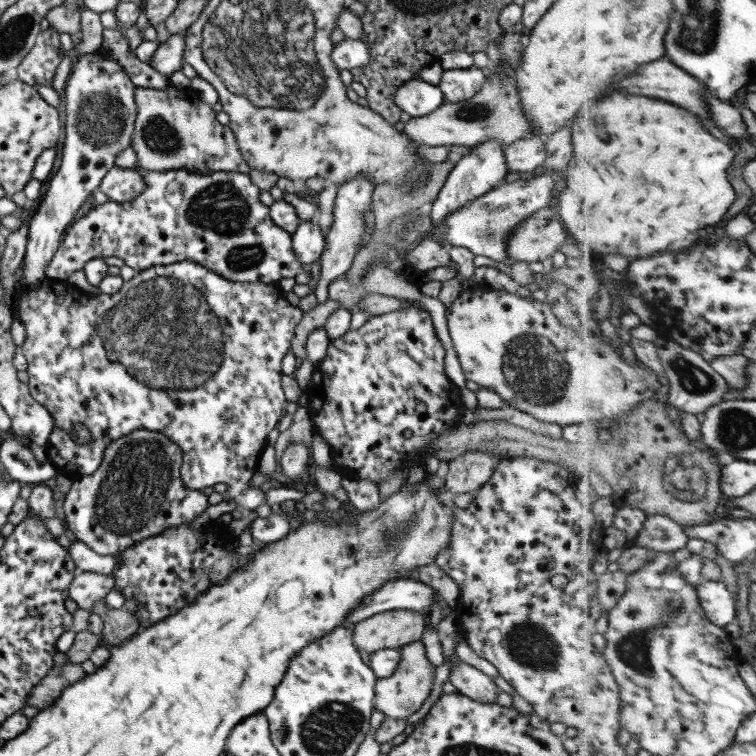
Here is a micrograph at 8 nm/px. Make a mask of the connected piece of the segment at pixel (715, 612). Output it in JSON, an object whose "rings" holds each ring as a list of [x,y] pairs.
{"rings":[[[722,580],[701,582],[697,586],[697,595],[713,624],[724,628],[737,618],[736,594],[727,590]]]}

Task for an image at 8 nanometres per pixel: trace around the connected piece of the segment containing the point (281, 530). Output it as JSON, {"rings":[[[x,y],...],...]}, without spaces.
{"rings":[[[279,508],[267,517],[256,517],[249,524],[249,531],[253,540],[261,543],[275,542],[287,536],[289,532],[289,516]]]}

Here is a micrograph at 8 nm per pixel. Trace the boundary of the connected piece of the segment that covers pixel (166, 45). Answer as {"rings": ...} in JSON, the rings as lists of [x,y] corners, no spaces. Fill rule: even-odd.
{"rings":[[[183,32],[171,34],[157,46],[148,65],[168,78],[170,74],[181,68],[183,49],[185,49]]]}

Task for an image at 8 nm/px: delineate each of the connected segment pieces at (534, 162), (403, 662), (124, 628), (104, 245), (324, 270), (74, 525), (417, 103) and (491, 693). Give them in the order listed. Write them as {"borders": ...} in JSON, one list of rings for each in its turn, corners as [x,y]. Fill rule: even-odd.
{"borders":[[[[528,136],[515,139],[502,148],[505,166],[513,172],[533,172],[545,160],[544,141]]],[[[413,641],[400,647],[401,660],[397,663],[397,667],[387,678],[376,678],[373,686],[373,708],[379,710],[384,717],[405,719],[413,712],[417,712],[421,708],[421,704],[431,690],[433,684],[433,676],[435,669],[433,665],[427,661],[423,643]]],[[[103,598],[97,600],[89,608],[89,612],[98,614],[101,618],[103,623],[102,633],[108,639],[104,642],[106,646],[119,646],[121,642],[131,638],[139,628],[139,622],[135,620],[135,616],[125,606],[122,605],[118,609],[108,608]]],[[[129,146],[115,155],[113,164],[114,166],[117,166],[117,168],[137,171],[139,172],[139,175],[143,175],[143,179],[145,179],[145,190],[143,190],[137,198],[133,198],[133,200],[129,200],[129,202],[117,203],[108,200],[102,204],[91,203],[88,212],[78,220],[73,221],[72,225],[64,230],[64,234],[60,240],[59,246],[57,246],[57,250],[55,250],[55,254],[51,256],[51,260],[49,260],[47,268],[45,268],[45,276],[47,279],[66,281],[67,276],[71,276],[71,274],[77,272],[77,270],[82,270],[83,265],[88,260],[100,256],[101,258],[103,256],[117,256],[117,258],[123,260],[125,266],[129,266],[129,268],[132,268],[135,272],[156,265],[165,265],[171,264],[172,262],[190,260],[204,266],[211,272],[217,273],[223,279],[237,283],[275,283],[282,278],[294,278],[294,276],[302,270],[301,261],[295,257],[293,247],[291,247],[290,233],[285,232],[285,230],[279,228],[276,224],[273,224],[273,221],[269,218],[269,207],[265,206],[259,200],[259,187],[253,184],[253,181],[251,181],[248,174],[223,171],[209,174],[198,174],[187,172],[185,168],[179,168],[179,170],[165,170],[165,172],[155,172],[155,170],[151,171],[137,168],[137,166],[135,166],[135,161],[137,161],[137,158],[135,157],[133,149]]],[[[357,174],[351,180],[347,180],[347,182],[343,182],[343,184],[338,186],[332,210],[333,221],[331,222],[331,227],[327,230],[325,249],[320,254],[319,281],[317,282],[317,287],[313,290],[313,294],[319,304],[328,300],[327,285],[333,280],[341,278],[351,266],[351,260],[353,260],[353,256],[357,252],[357,246],[361,244],[362,236],[365,234],[363,229],[365,228],[365,222],[361,220],[363,220],[365,210],[369,210],[372,190],[373,184],[371,184],[371,180],[365,174]]],[[[144,429],[129,432],[103,450],[99,466],[89,476],[72,481],[62,503],[64,524],[77,541],[83,542],[98,555],[115,555],[141,538],[152,537],[181,523],[189,523],[207,507],[207,497],[202,491],[187,488],[181,482],[179,469],[182,452],[179,446],[159,432]]],[[[420,79],[403,82],[393,94],[393,103],[399,110],[407,112],[409,116],[423,116],[433,112],[443,104],[442,92],[438,86],[432,86]]],[[[458,660],[449,667],[448,681],[455,692],[479,703],[495,703],[497,686],[489,676]]]]}

